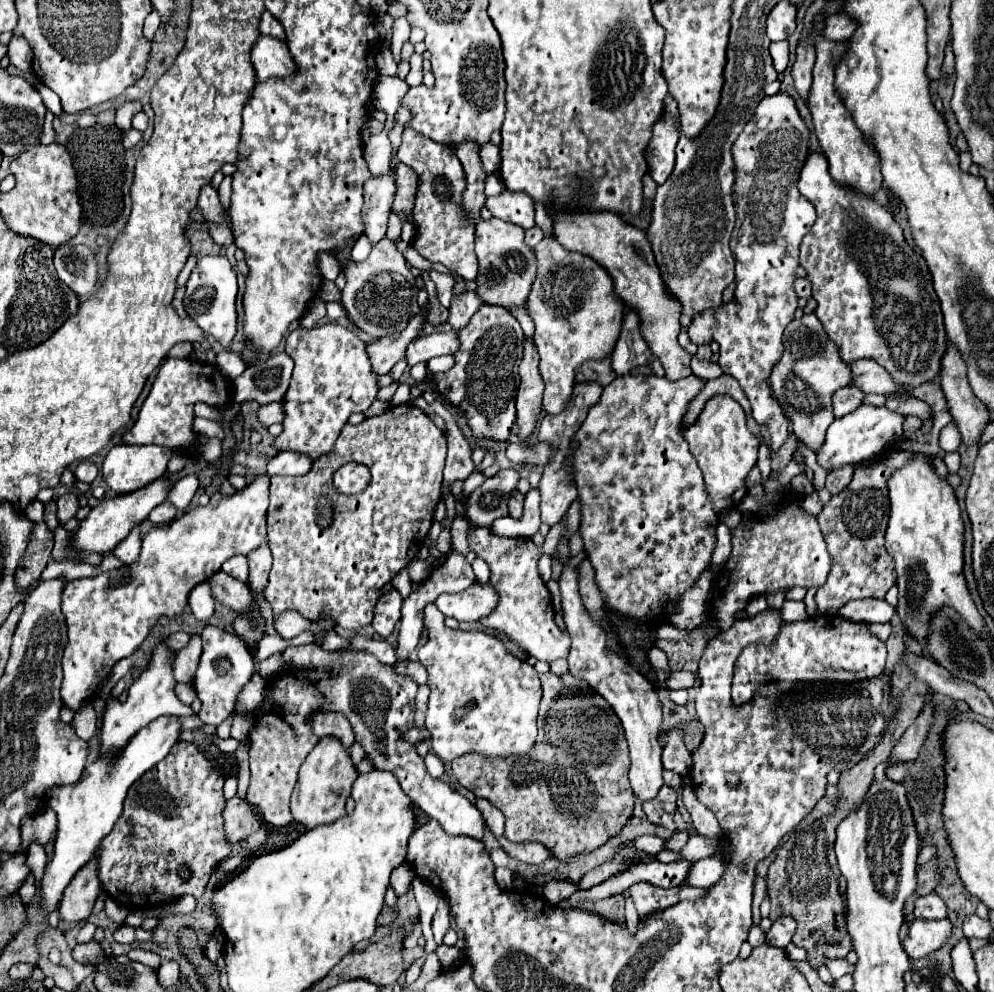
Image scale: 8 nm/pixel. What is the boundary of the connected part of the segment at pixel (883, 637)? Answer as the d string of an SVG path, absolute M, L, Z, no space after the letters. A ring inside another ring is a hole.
M869 623L869 631L879 637L879 641L887 641L887 637L891 635L891 625L889 623Z

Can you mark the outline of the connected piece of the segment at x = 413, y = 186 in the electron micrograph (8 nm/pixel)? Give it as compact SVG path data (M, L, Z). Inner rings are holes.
M397 163L395 175L397 175L397 195L395 195L393 211L411 213L417 195L417 173L413 173L413 169L409 169L405 163Z

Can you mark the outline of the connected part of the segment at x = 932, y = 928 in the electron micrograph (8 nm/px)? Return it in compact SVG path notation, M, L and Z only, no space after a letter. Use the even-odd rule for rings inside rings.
M915 919L909 925L909 933L907 939L903 941L903 949L913 959L927 957L949 939L949 931L951 931L951 923L947 919L941 921Z

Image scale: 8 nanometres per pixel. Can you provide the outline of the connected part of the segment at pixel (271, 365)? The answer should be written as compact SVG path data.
M285 351L273 353L271 357L261 359L257 365L247 367L245 373L235 379L235 401L243 403L251 399L259 405L283 401L293 367L295 363Z

